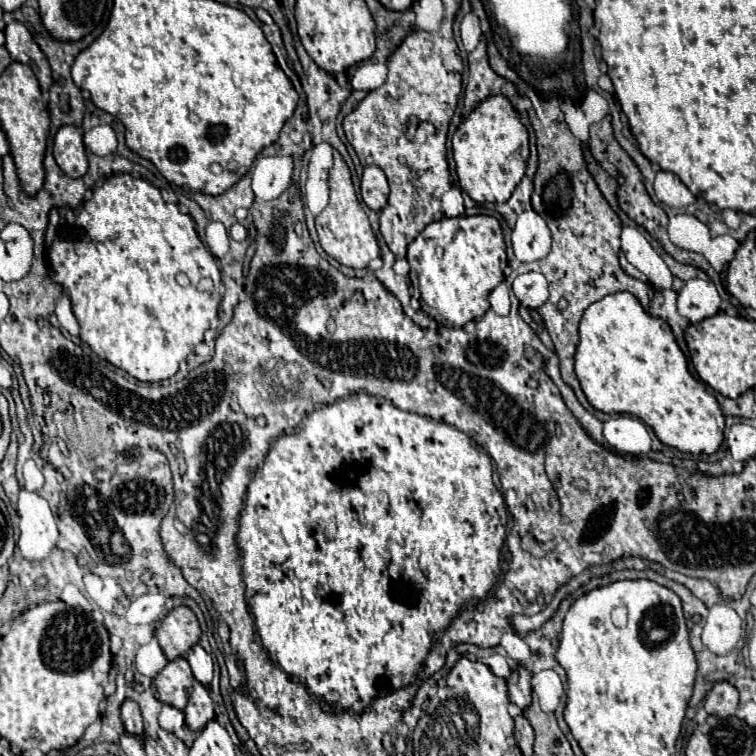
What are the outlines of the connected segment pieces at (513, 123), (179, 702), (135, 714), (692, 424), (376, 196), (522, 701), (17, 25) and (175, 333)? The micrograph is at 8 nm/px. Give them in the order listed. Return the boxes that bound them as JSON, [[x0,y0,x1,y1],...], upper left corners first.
[[453,94,529,202],[153,658,193,710],[121,698,143,734],[575,292,725,454],[361,166,389,210],[507,666,531,708],[5,20,51,90],[45,174,221,382]]

